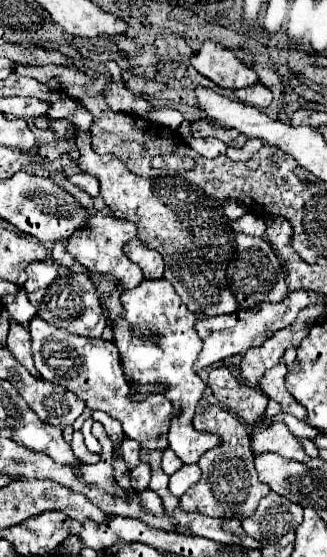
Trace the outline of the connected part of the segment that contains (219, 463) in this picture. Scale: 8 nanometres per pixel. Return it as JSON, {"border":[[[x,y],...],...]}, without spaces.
{"border":[[[207,404],[197,416],[195,426],[203,432],[213,432],[223,438],[223,446],[209,450],[198,461],[201,468],[201,480],[190,488],[179,499],[179,505],[185,512],[201,512],[205,516],[213,518],[237,518],[245,520],[253,516],[259,500],[269,494],[269,486],[259,482],[257,470],[253,464],[253,450],[251,450],[251,434],[247,432],[247,426],[237,420],[231,412],[223,410],[217,404]]]}

